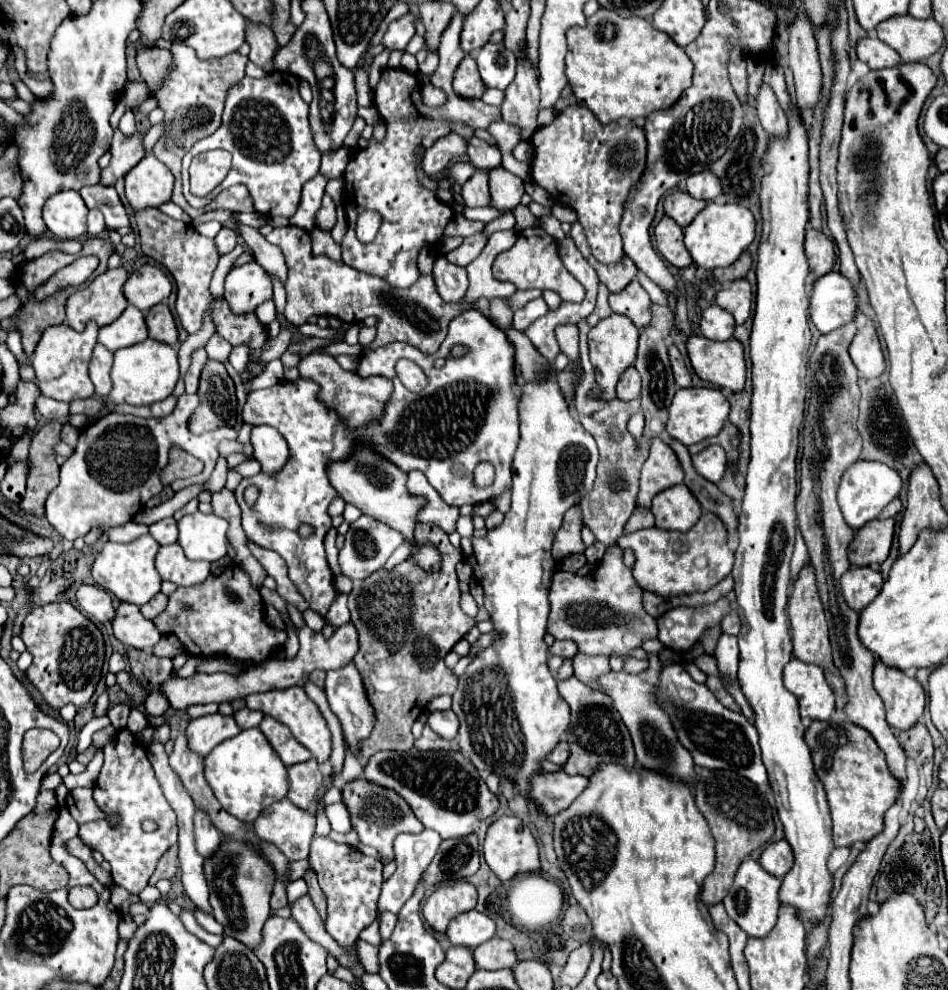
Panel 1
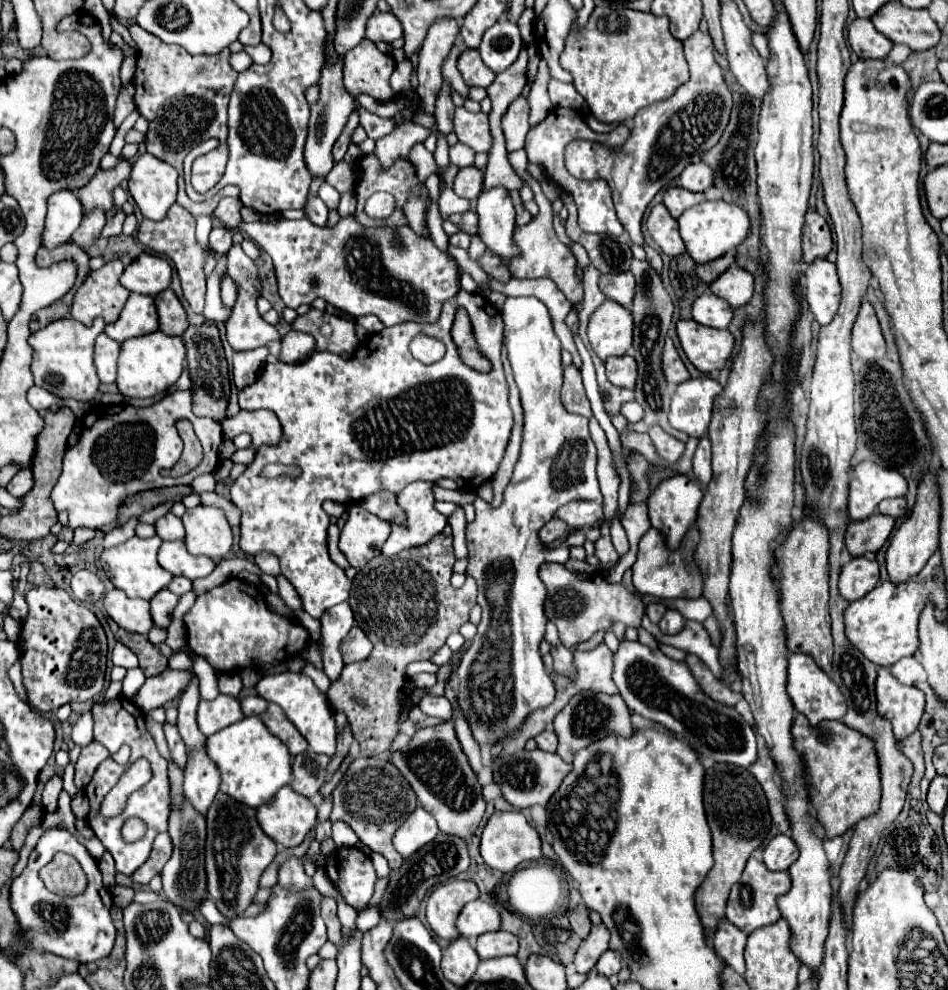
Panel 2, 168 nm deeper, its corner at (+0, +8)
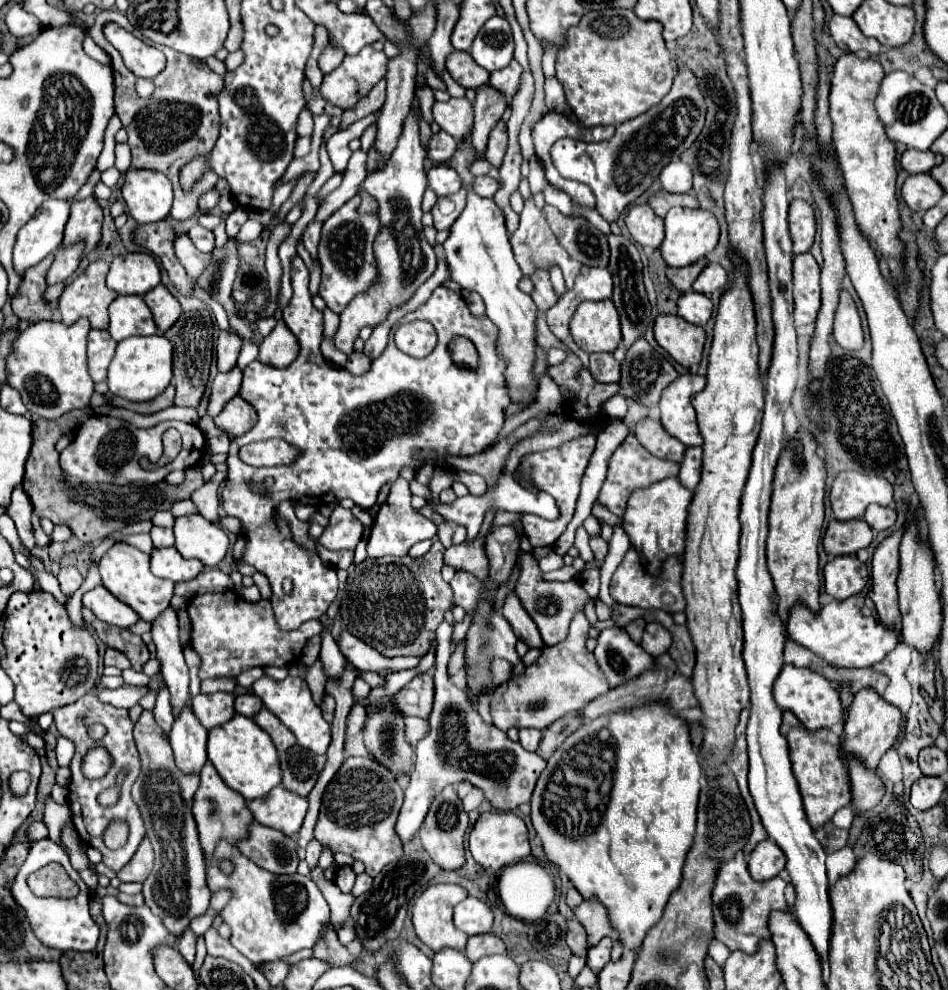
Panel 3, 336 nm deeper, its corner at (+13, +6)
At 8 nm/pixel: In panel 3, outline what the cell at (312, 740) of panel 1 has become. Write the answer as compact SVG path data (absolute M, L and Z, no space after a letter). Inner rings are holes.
M264 675L252 685L252 693L258 695L262 699L262 703L294 733L300 747L310 749L310 751L314 751L318 755L326 753L326 749L330 745L330 725L324 721L320 707L312 701L310 689L308 689L304 679L286 677L282 681L276 681L276 679Z

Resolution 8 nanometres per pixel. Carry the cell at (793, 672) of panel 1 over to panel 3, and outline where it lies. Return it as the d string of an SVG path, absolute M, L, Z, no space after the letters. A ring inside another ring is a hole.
M786 663L774 683L772 693L774 693L776 705L782 711L792 711L806 729L820 729L820 727L830 729L832 725L842 721L842 705L840 705L840 697L836 695L836 689L826 677L822 677L812 669Z

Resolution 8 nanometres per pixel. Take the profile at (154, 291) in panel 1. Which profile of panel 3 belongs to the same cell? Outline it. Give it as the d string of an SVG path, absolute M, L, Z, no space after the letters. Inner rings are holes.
M148 253L118 255L106 279L106 285L120 295L144 295L160 283L160 269Z

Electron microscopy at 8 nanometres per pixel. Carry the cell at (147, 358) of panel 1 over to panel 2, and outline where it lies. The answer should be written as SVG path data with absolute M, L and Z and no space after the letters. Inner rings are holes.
M161 331L133 337L121 343L119 355L119 371L117 371L117 387L127 397L155 397L157 393L167 391L181 375L185 361L185 345L181 337L171 337Z

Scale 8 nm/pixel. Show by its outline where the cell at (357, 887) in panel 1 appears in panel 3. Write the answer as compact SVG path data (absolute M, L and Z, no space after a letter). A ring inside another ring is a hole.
M338 867L336 875L334 875L334 883L342 893L350 893L352 885L356 881L356 873L352 867Z

